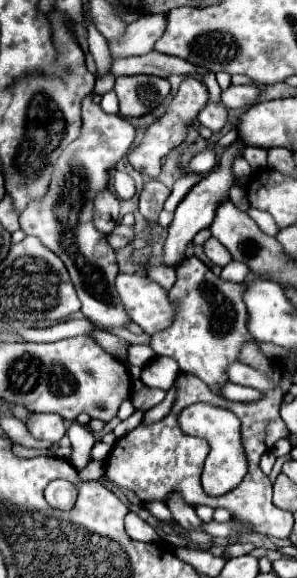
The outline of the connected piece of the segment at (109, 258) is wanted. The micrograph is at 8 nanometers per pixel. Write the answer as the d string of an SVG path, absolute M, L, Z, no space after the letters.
M91 95L83 99L81 119L81 135L61 153L53 169L49 193L41 201L29 203L29 207L19 215L19 223L25 235L35 235L45 247L61 257L83 303L83 315L95 327L109 331L127 327L131 319L115 289L115 277L119 271L113 247L105 241L105 235L93 227L91 211L97 191L101 191L109 181L109 171L115 169L123 155L127 155L135 139L135 127L121 115L105 113L97 103L93 103Z

